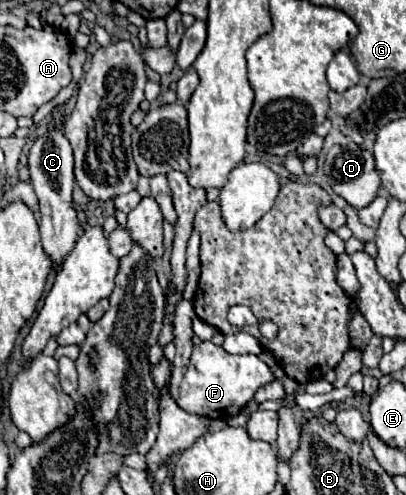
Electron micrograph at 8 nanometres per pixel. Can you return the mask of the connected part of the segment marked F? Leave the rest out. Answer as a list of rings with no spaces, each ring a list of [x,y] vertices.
[[[203,340],[201,344],[193,346],[191,362],[183,376],[177,404],[191,414],[227,420],[239,414],[245,408],[245,404],[253,400],[255,392],[273,380],[275,376],[269,370],[269,366],[261,362],[255,354],[233,356],[233,354],[227,354],[221,346],[215,346],[213,342]]]

